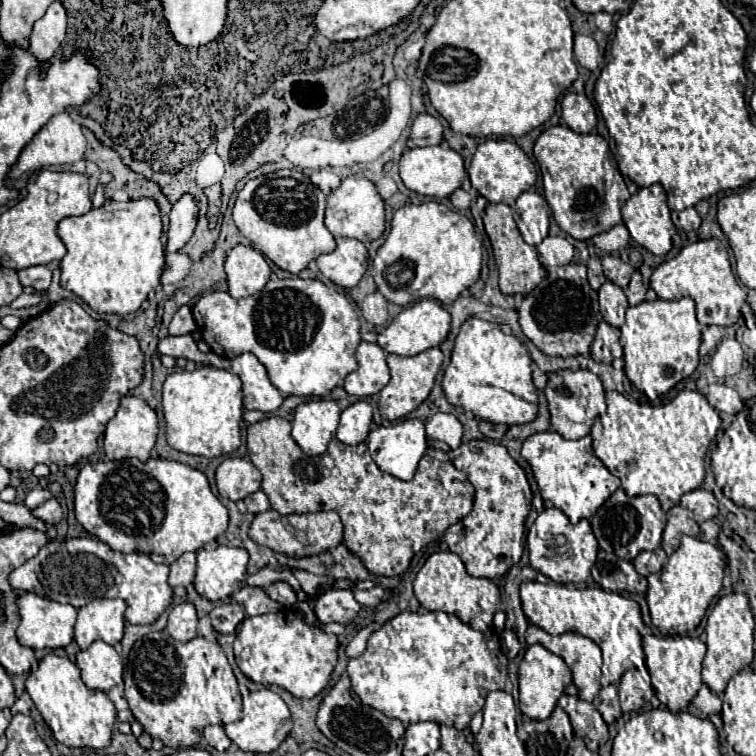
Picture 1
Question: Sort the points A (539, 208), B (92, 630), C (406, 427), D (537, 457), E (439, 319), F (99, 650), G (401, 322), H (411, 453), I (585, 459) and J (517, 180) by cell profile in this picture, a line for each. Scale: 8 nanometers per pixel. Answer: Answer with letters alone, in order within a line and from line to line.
A
B
C H
D I
E G
F
J

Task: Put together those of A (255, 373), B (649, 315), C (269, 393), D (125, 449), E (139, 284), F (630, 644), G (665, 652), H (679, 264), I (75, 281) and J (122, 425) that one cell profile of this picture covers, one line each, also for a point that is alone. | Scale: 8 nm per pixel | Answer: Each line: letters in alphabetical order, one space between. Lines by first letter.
A C
B
D J
E I
F
G
H

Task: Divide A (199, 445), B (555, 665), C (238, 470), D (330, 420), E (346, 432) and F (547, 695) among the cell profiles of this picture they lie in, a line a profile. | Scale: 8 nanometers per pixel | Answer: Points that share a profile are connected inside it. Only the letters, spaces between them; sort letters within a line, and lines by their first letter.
A
B F
C
D
E

